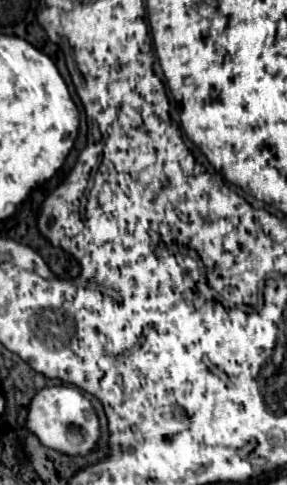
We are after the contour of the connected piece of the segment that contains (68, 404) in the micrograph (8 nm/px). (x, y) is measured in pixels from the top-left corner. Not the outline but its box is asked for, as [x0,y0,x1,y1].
[28,385,100,457]

